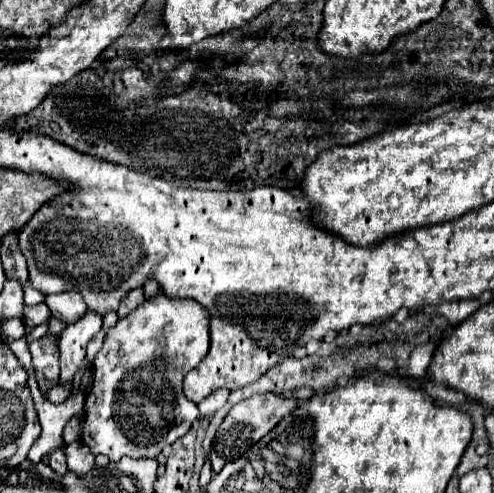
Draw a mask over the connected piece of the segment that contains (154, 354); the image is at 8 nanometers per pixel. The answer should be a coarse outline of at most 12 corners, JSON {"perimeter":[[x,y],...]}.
{"perimeter":[[163,293],[105,337],[95,455],[153,459],[199,419],[181,383],[209,313]]}

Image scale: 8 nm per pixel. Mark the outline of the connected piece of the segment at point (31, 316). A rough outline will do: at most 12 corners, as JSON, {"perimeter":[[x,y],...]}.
{"perimeter":[[45,303],[27,307],[27,331],[51,317]]}

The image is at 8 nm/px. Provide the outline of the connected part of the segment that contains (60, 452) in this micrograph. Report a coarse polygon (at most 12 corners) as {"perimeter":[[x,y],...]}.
{"perimeter":[[65,445],[47,453],[49,465],[57,473],[67,471]]}

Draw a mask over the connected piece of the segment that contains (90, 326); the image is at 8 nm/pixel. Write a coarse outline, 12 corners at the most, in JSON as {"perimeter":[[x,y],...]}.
{"perimeter":[[87,311],[59,339],[61,377],[65,385],[85,363],[89,341],[101,331],[103,319]]}

